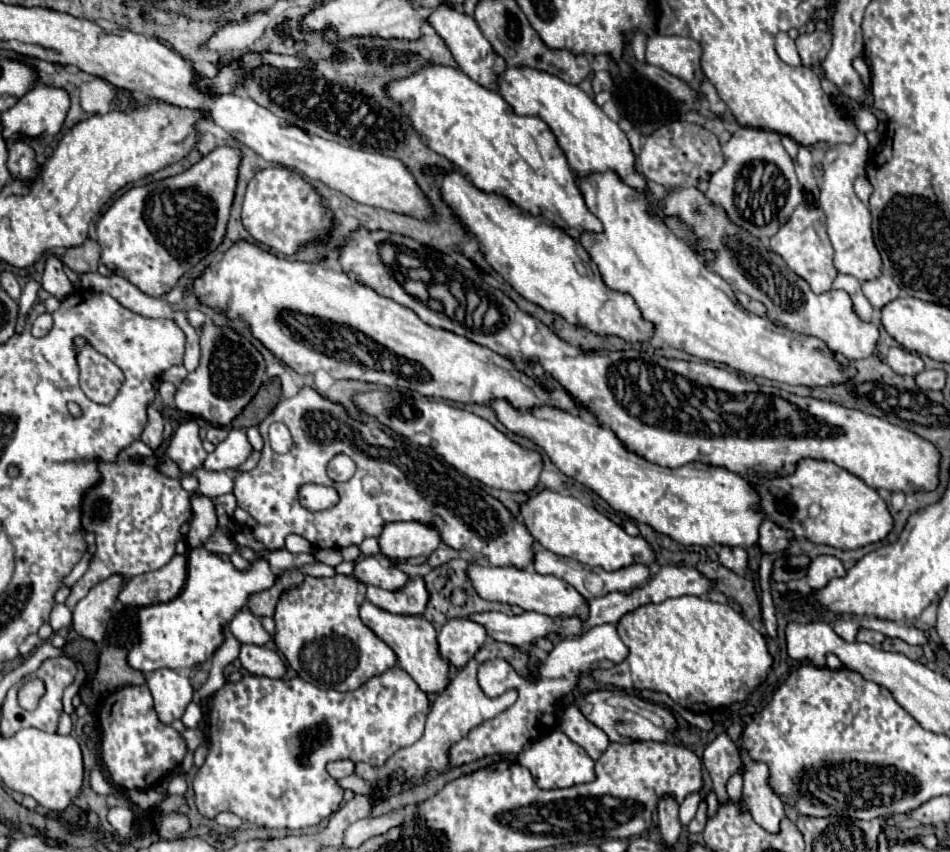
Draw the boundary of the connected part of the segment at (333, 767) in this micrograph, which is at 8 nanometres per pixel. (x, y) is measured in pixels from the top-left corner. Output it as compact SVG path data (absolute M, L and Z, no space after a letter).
M335 760L335 762L329 762L327 764L327 772L335 780L339 780L339 778L345 778L345 776L353 774L355 772L355 764L351 760Z

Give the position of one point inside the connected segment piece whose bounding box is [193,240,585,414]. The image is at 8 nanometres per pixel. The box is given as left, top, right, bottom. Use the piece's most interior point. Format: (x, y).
(310, 317)

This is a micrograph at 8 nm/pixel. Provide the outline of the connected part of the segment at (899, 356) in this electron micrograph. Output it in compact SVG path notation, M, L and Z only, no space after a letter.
M899 346L897 348L889 348L889 352L887 352L887 364L897 374L917 376L919 372L923 372L923 360L919 358L919 354L909 352L905 348L899 348Z

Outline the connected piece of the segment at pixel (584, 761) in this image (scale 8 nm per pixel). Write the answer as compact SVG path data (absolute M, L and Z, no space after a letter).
M553 730L549 736L533 742L529 748L525 748L519 754L517 760L521 766L529 768L533 774L533 780L539 788L543 790L553 790L553 788L571 788L575 784L583 782L593 782L595 780L595 762L589 758L589 754L575 742L571 742L563 732Z

